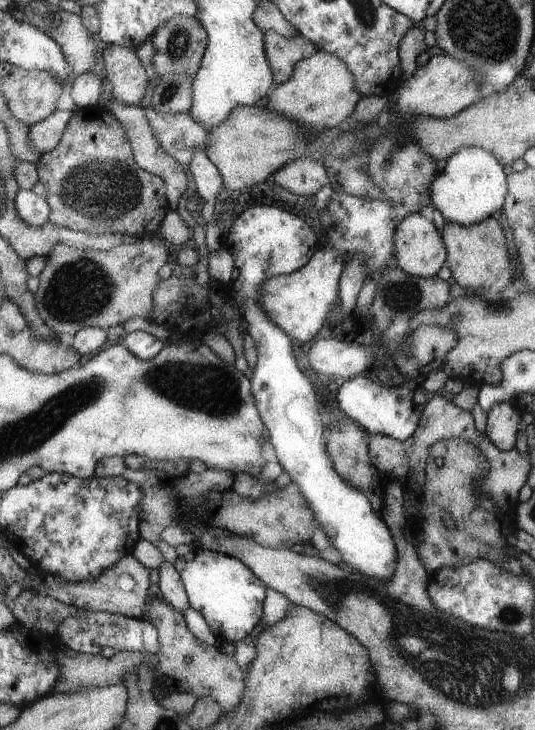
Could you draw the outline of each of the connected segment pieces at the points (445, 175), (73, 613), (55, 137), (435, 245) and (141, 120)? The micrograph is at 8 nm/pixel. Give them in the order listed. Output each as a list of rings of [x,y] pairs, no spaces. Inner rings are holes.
[[[462,147],[446,160],[444,170],[430,187],[432,202],[446,221],[459,225],[471,225],[500,210],[507,198],[509,184],[501,161],[482,147]]]
[[[22,589],[20,595],[12,601],[11,607],[19,624],[53,637],[66,617],[80,617],[83,614],[78,607],[64,604],[34,589]]]
[[[57,110],[31,126],[29,137],[40,154],[52,150],[60,142],[73,114],[71,110]]]
[[[421,213],[409,215],[395,232],[398,267],[417,277],[434,277],[446,262],[445,241]]]
[[[115,99],[104,108],[113,113],[113,115],[124,125],[125,131],[128,133],[128,136],[133,143],[138,164],[148,172],[154,173],[165,179],[169,208],[172,211],[176,211],[182,193],[188,190],[188,188],[191,188],[192,178],[190,177],[188,170],[186,170],[186,166],[181,162],[178,162],[174,157],[171,157],[164,148],[160,146],[153,133],[153,128],[150,126],[149,120],[147,119],[144,108],[139,106],[128,106]]]

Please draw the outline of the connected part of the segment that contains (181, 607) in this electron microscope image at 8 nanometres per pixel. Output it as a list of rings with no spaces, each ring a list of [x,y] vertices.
[[[165,560],[162,561],[158,570],[158,588],[162,591],[164,598],[170,602],[170,606],[183,613],[190,606],[180,573],[173,564]]]

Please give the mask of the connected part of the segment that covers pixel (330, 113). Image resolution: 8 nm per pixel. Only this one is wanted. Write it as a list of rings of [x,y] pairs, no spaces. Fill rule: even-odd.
[[[317,49],[312,56],[296,64],[293,75],[285,83],[276,85],[269,96],[267,108],[285,117],[292,117],[301,124],[301,127],[306,127],[311,133],[319,133],[339,126],[348,119],[361,98],[361,94],[355,88],[355,76],[347,64],[338,55]]]

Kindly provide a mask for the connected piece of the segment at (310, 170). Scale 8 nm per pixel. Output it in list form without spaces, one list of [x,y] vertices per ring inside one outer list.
[[[306,157],[293,160],[273,174],[277,184],[298,196],[314,196],[328,184],[328,175],[324,166]]]

